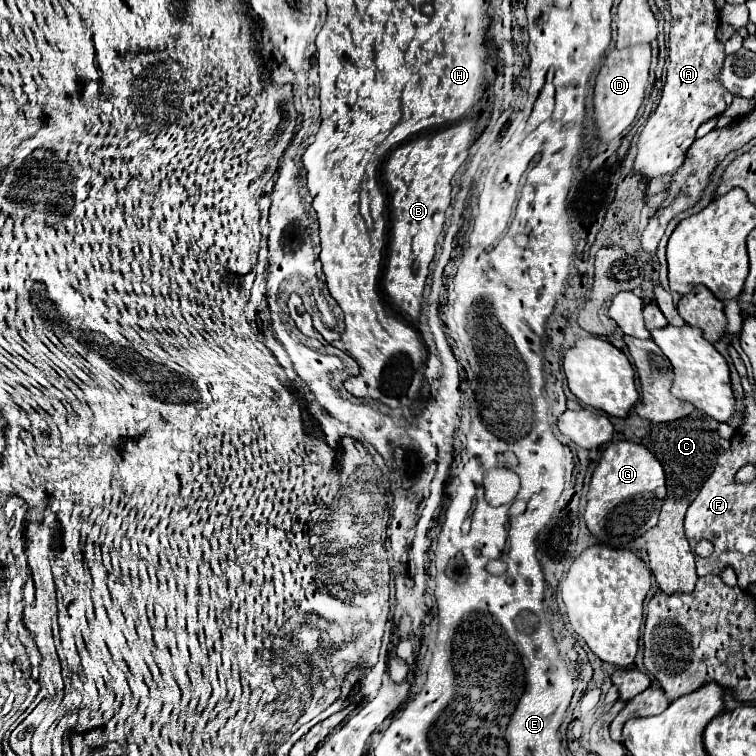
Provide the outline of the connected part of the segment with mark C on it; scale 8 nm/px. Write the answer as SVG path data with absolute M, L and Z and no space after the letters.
M694 411L692 415L680 421L652 425L650 443L646 447L658 457L658 461L662 463L666 471L668 493L666 493L656 527L652 527L644 537L646 537L650 569L658 581L658 587L664 593L680 593L680 591L690 593L698 579L696 567L694 567L694 555L684 535L684 513L688 505L694 501L694 497L698 495L704 481L710 477L712 467L716 463L718 449L720 449L720 437L716 431L718 425L720 423L712 421L708 415L700 411Z

